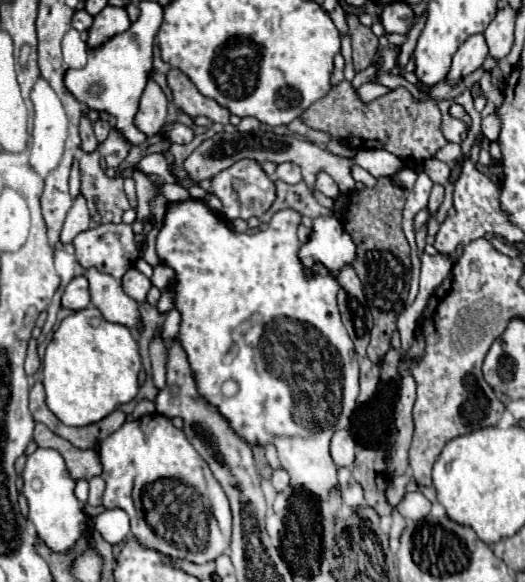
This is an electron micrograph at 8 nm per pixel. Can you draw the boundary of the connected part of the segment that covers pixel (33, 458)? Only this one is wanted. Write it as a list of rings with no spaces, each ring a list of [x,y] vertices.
[[[38,447],[32,455],[28,455],[26,467],[22,471],[24,477],[24,495],[28,499],[28,519],[34,523],[38,537],[58,553],[68,551],[82,535],[82,521],[84,521],[84,511],[82,503],[74,495],[76,481],[70,477],[64,457],[56,449],[44,449]]]

